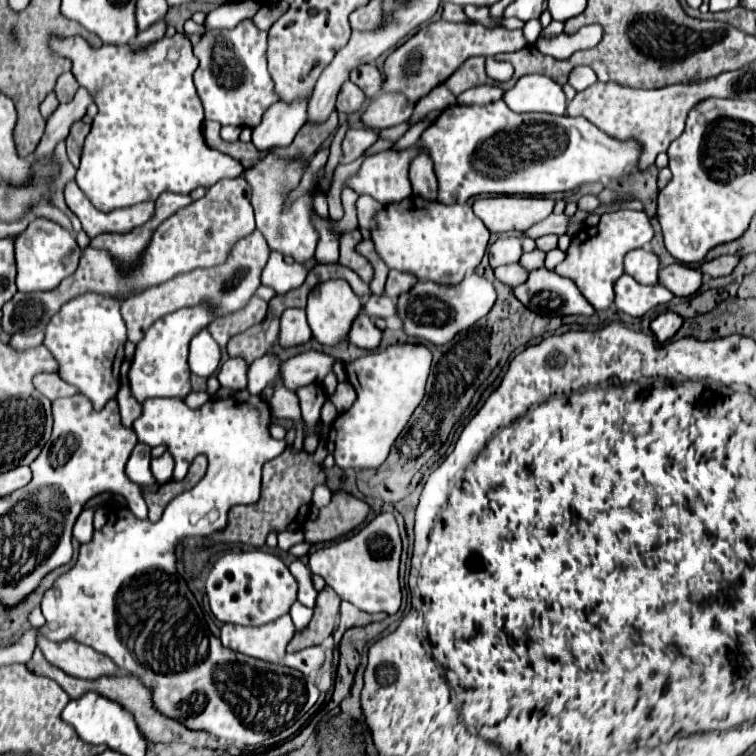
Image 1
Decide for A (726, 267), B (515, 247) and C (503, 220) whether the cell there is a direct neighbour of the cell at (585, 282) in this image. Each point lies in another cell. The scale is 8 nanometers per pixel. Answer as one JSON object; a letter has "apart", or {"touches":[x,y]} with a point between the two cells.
{"A":"apart","B":"apart","C":"apart"}

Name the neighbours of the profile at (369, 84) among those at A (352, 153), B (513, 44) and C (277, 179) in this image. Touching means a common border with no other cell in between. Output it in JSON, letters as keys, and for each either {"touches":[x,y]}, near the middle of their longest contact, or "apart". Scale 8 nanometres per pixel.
{"A":"apart","B":{"touches":[382,82]},"C":"apart"}

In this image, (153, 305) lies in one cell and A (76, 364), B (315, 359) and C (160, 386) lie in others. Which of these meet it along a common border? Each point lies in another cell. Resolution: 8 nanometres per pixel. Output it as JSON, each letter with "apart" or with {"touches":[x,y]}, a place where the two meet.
{"A":{"touches":[123,320]},"B":"apart","C":{"touches":[176,311]}}

